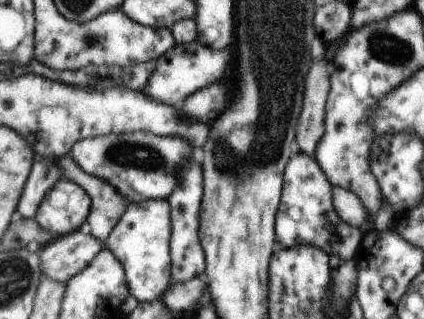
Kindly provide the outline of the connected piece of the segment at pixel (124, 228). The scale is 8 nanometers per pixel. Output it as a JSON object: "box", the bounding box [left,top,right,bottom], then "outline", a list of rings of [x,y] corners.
{"box":[105,199,172,303],"outline":[[[165,199],[129,203],[106,238],[105,247],[122,264],[129,295],[139,303],[160,298],[172,279],[172,205]]]}

